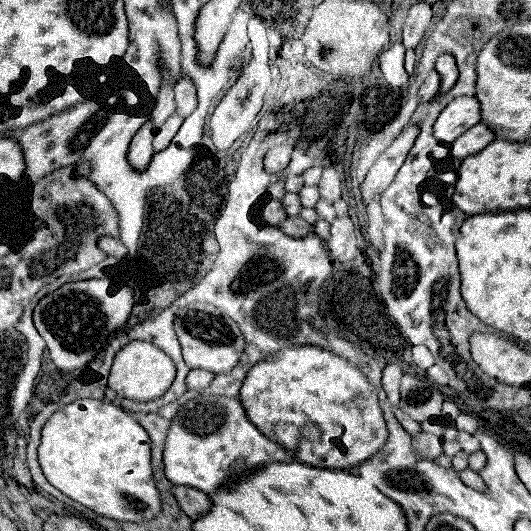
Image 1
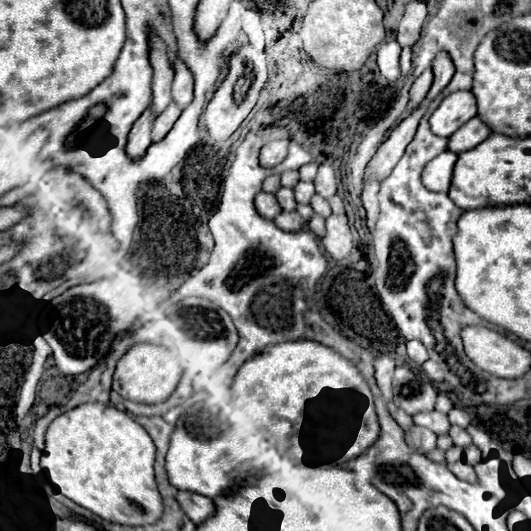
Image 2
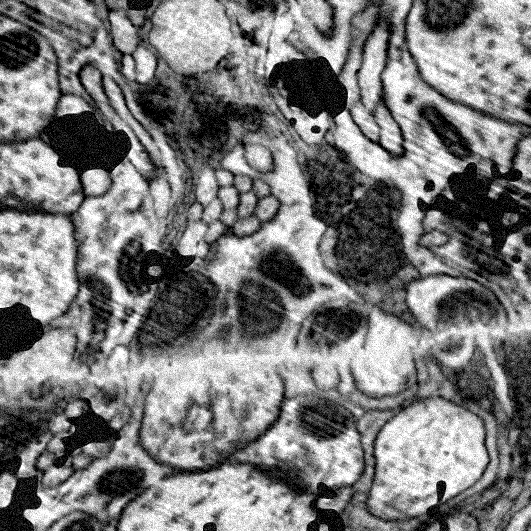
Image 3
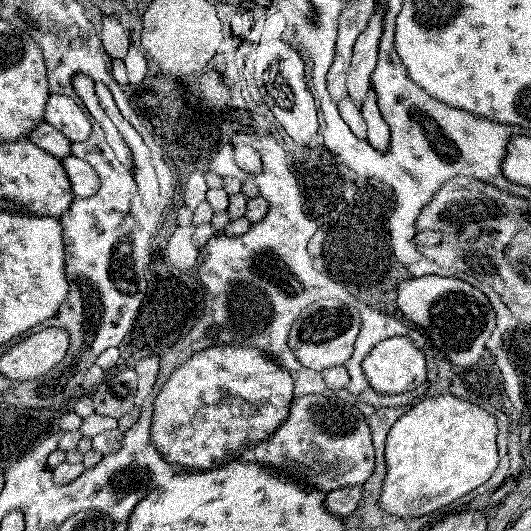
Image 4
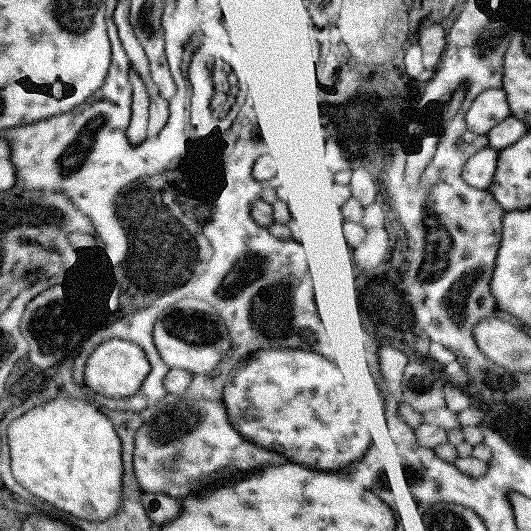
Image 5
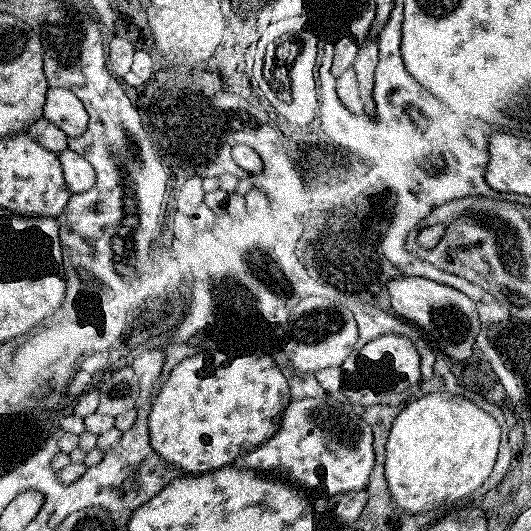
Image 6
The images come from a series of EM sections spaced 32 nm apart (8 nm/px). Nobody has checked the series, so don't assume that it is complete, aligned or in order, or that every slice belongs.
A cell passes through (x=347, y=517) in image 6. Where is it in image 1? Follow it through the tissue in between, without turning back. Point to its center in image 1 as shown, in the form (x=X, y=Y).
(x=194, y=503)

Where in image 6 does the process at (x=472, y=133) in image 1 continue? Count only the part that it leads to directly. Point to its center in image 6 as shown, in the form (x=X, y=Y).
(x=52, y=138)

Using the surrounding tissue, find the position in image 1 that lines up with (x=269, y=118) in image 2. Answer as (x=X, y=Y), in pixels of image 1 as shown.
(x=274, y=123)

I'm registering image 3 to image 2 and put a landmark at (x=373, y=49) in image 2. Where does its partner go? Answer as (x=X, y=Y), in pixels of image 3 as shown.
(x=161, y=53)

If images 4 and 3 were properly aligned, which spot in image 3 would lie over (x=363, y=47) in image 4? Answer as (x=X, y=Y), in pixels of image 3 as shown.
(x=372, y=46)

